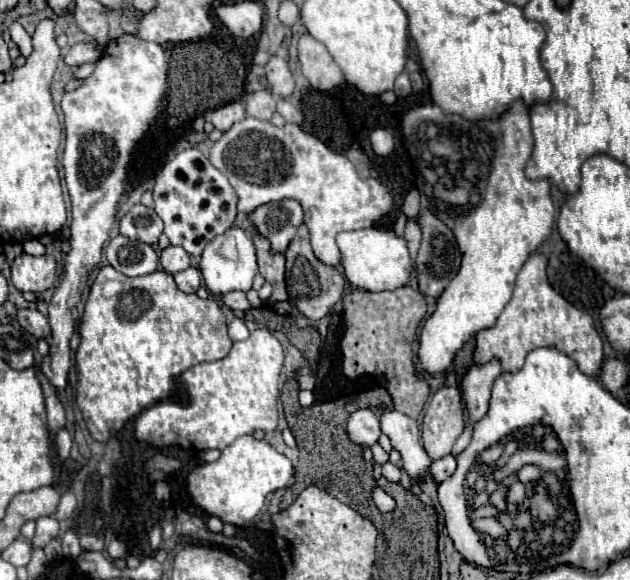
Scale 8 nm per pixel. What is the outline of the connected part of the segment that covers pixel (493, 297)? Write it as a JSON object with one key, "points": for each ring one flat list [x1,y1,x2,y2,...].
{"points":[[519,99,495,119,469,121,461,115,445,113,435,103,427,103,409,109,401,119,403,147,417,167,415,187,421,193,421,207,429,209,455,233,459,251,463,255,459,275,439,297,435,313,425,321,425,327,421,331,417,351,418,366,429,375,443,373,451,365,453,355,469,337,473,337,481,329,491,327,497,321,501,309,511,299,513,285,523,263,531,253,539,249,539,245,549,237,551,227,554,227,557,211,551,201,551,183,547,179,527,179,523,173,525,163,533,151,527,113,527,105]]}

